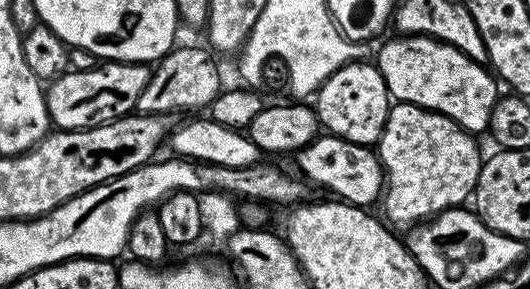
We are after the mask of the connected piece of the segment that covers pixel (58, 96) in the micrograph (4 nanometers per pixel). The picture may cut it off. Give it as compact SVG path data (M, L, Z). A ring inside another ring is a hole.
M103 63L100 69L79 69L76 73L60 73L50 82L47 94L47 114L56 130L92 129L126 117L139 104L141 91L149 83L151 69L143 63Z

